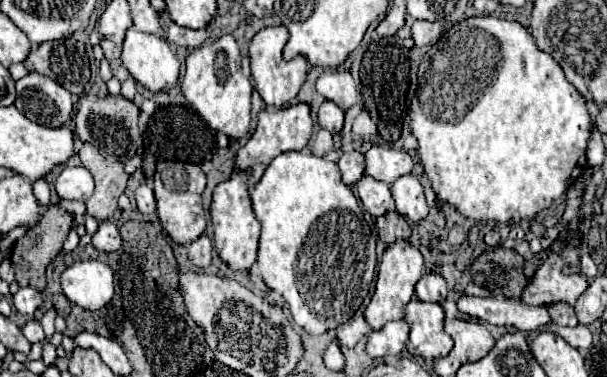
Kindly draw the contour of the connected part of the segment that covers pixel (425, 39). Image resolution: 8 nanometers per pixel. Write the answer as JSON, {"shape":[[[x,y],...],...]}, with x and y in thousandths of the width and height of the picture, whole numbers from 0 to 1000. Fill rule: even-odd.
{"shape":[[[682,58],[679,64],[679,101],[685,122],[718,117],[728,90],[728,64],[722,58]]]}

